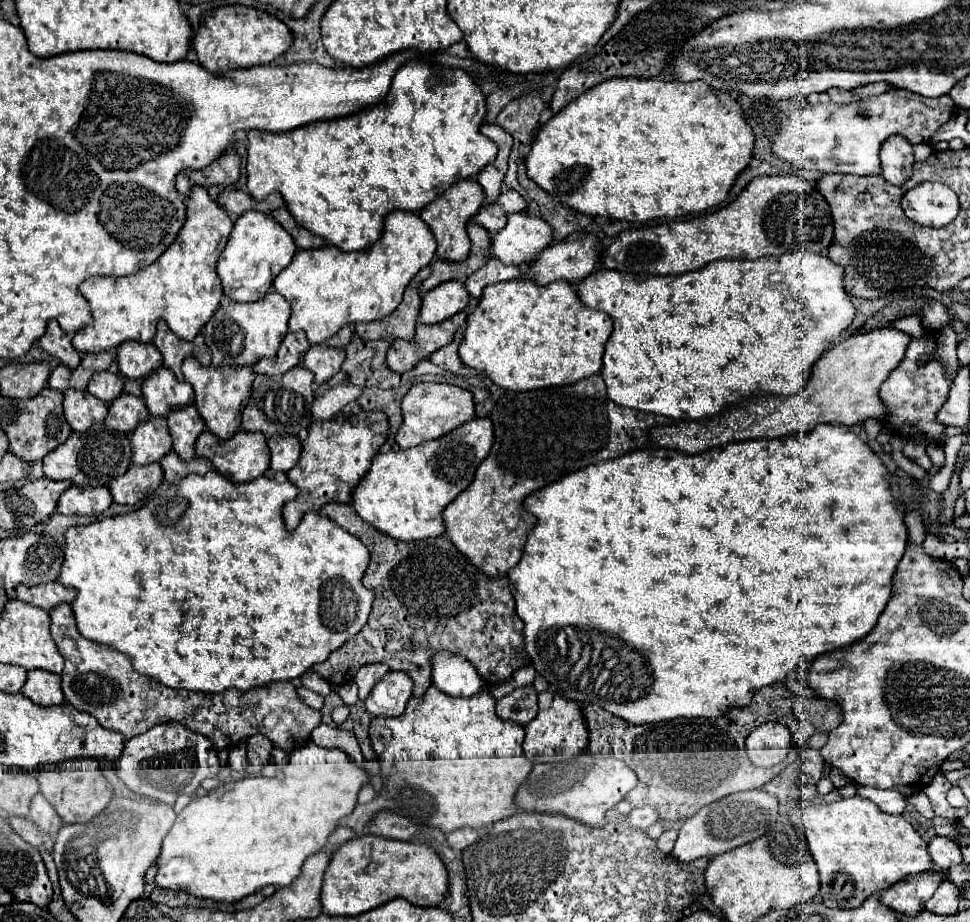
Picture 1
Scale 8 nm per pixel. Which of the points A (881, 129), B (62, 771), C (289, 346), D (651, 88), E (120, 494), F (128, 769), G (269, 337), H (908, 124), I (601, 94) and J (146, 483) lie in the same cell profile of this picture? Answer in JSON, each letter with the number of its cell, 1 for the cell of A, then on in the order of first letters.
{"A":1,"B":2,"C":3,"D":4,"E":5,"F":6,"G":7,"H":1,"I":4,"J":5}

